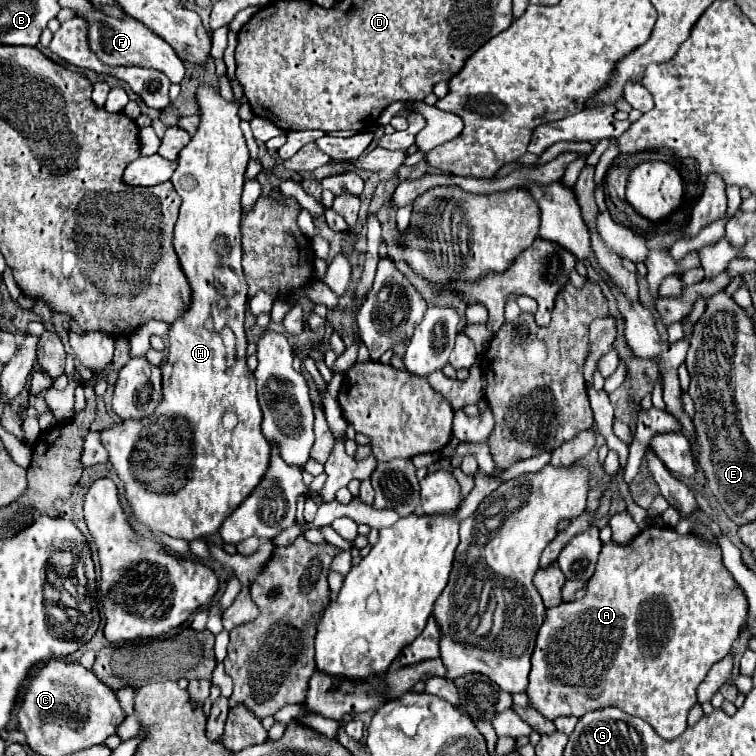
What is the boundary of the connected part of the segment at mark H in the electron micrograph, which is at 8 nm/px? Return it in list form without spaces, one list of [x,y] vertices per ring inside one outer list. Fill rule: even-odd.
[[[212,86],[198,88],[200,102],[200,126],[190,144],[180,152],[178,168],[170,182],[182,198],[180,218],[174,228],[172,244],[176,248],[180,268],[192,288],[192,304],[188,312],[170,326],[170,350],[162,364],[162,390],[164,400],[156,412],[144,420],[126,420],[100,432],[118,478],[126,486],[126,498],[134,516],[154,532],[164,532],[172,538],[194,540],[214,534],[224,518],[228,518],[260,484],[270,464],[270,444],[260,430],[262,412],[256,398],[254,374],[246,368],[246,282],[242,272],[242,246],[240,246],[240,194],[244,186],[244,172],[248,166],[248,148],[240,130],[238,104],[226,102]],[[218,268],[230,268],[242,284],[240,294],[222,296],[214,288],[214,272]],[[222,328],[230,328],[236,336],[236,352],[232,366],[226,366],[224,344],[220,338]]]

